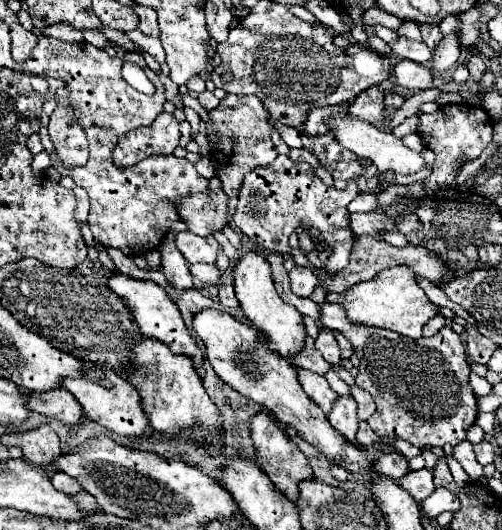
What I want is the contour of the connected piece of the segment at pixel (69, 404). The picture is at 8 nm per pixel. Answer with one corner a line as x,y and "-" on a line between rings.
53,389
47,393
29,393
27,407
45,415
47,419
57,419
71,429
79,425
83,417
83,409
79,401
67,389

